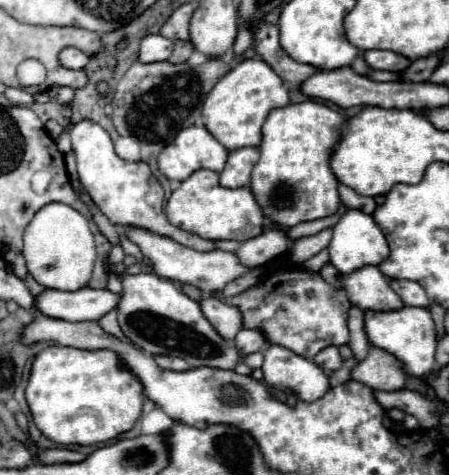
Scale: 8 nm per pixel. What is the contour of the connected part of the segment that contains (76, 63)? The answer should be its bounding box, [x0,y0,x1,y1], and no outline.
[60,48,90,70]

